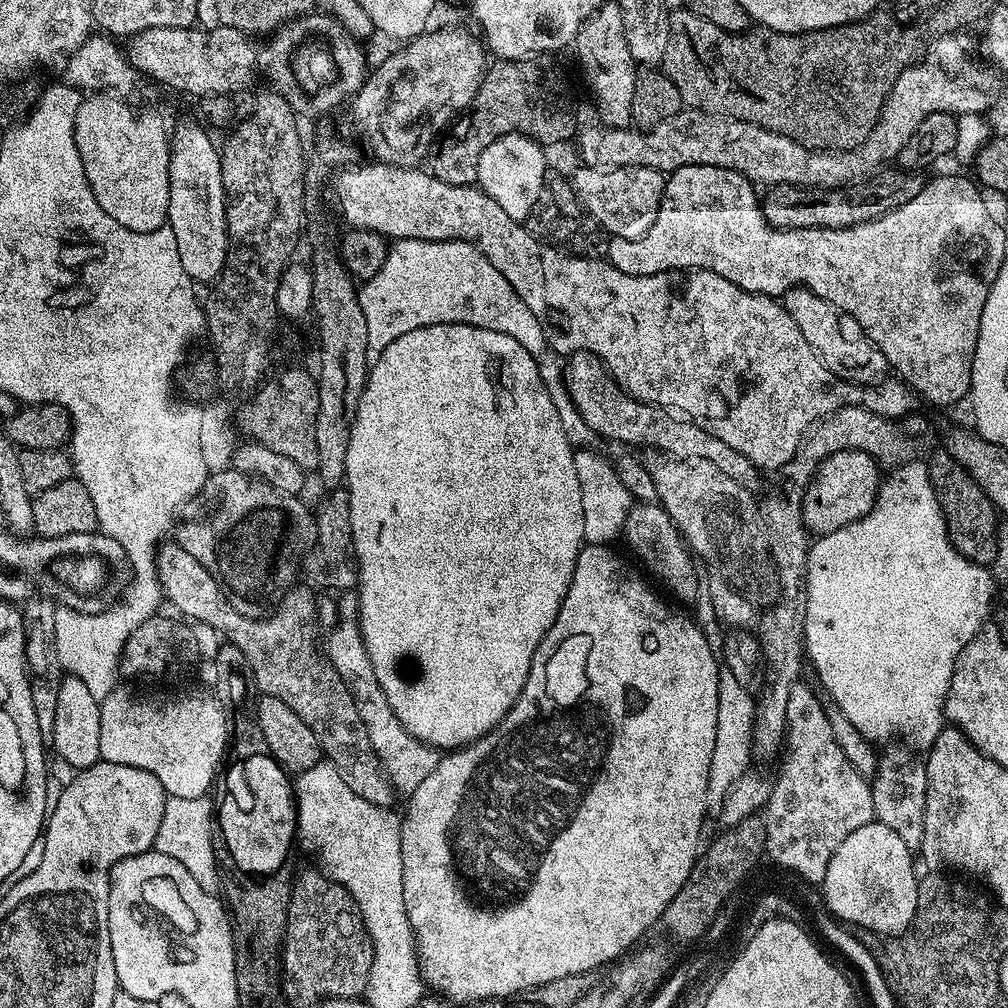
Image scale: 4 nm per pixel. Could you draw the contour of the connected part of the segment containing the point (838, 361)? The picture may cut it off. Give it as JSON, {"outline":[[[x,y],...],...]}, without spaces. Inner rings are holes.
{"outline":[[[792,288],[782,298],[784,309],[794,318],[798,330],[802,330],[802,338],[810,342],[810,350],[814,350],[816,357],[838,378],[847,384],[862,384],[875,386],[889,379],[890,369],[886,354],[882,354],[879,346],[870,339],[858,326],[853,316],[843,316],[826,298],[814,294],[809,288]]]}

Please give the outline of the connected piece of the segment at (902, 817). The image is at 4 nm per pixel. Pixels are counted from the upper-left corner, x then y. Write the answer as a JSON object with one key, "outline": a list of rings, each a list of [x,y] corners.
{"outline":[[[892,742],[888,746],[885,752],[879,753],[876,773],[870,778],[872,815],[879,823],[890,826],[890,830],[894,830],[894,834],[898,834],[898,838],[902,838],[908,848],[916,850],[919,849],[924,833],[928,766],[921,757],[919,760],[911,752],[913,749],[907,743]]]}

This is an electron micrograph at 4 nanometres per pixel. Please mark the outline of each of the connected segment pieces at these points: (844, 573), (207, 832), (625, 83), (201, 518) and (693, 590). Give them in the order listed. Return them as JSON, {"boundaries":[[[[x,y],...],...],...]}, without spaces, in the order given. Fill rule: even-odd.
{"boundaries":[[[[905,462],[895,469],[892,477],[880,485],[880,495],[876,505],[868,515],[854,521],[844,528],[813,539],[808,550],[808,584],[806,586],[806,618],[804,619],[804,650],[807,663],[812,663],[816,676],[822,687],[828,691],[831,703],[840,709],[840,713],[870,742],[887,741],[889,738],[907,738],[913,745],[921,744],[924,750],[931,748],[938,734],[946,727],[944,700],[948,696],[948,687],[952,681],[952,671],[961,650],[978,635],[981,628],[989,623],[990,613],[994,607],[994,577],[983,564],[968,560],[952,544],[948,534],[948,522],[940,509],[934,486],[930,482],[927,463],[912,464]]],[[[207,795],[198,798],[168,796],[164,802],[162,826],[158,826],[154,848],[155,851],[166,854],[166,858],[182,862],[182,866],[190,870],[191,876],[198,881],[198,886],[202,886],[202,890],[216,894],[222,888],[222,872],[218,867],[218,852],[214,847],[214,804],[208,799]]],[[[605,2],[582,22],[574,41],[576,56],[584,67],[584,76],[596,95],[596,108],[600,111],[599,123],[605,126],[628,126],[632,124],[634,82],[638,65],[630,54],[626,42],[622,10],[619,3]]],[[[228,466],[225,472],[213,471],[209,475],[208,481],[202,486],[202,490],[198,490],[196,497],[179,513],[178,523],[174,528],[174,533],[176,532],[176,536],[174,536],[175,543],[180,544],[182,550],[186,550],[186,554],[191,554],[193,558],[198,558],[198,562],[202,562],[202,566],[215,578],[222,594],[230,602],[230,606],[234,606],[234,610],[238,610],[238,614],[249,616],[255,620],[262,620],[264,617],[272,615],[284,601],[284,595],[297,587],[299,580],[296,579],[301,579],[305,559],[316,544],[316,516],[300,499],[299,495],[286,496],[284,493],[270,487],[263,478],[250,477],[244,472],[236,471],[235,467],[232,466]]],[[[637,503],[624,523],[623,539],[628,539],[632,552],[680,600],[695,601],[701,595],[697,561],[685,539],[676,529],[676,523],[659,503]],[[696,563],[696,564],[695,564]],[[700,592],[700,593],[699,593]]]]}

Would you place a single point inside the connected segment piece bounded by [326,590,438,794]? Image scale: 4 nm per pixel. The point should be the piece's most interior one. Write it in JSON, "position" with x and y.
{"position":[407,761]}

